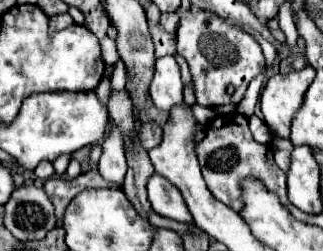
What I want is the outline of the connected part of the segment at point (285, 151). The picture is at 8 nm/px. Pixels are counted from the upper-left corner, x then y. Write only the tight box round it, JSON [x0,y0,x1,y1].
[273,138,293,172]

